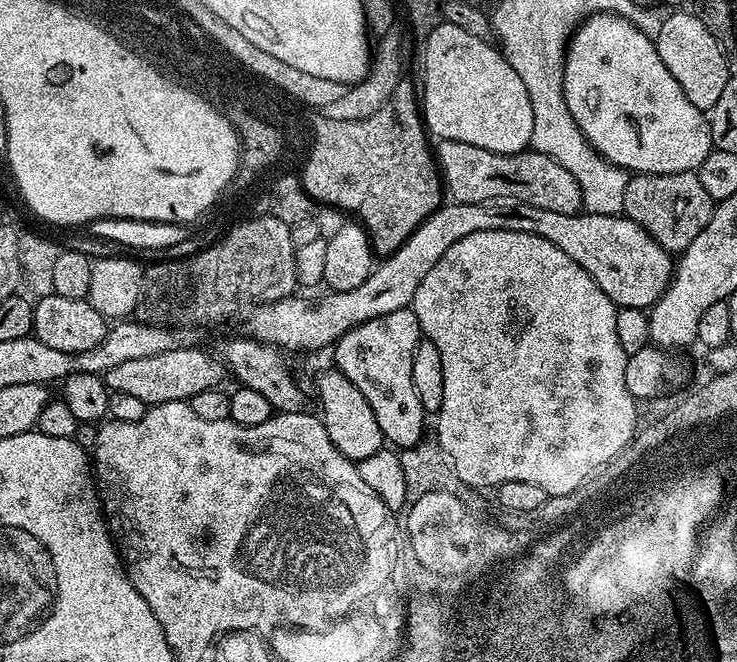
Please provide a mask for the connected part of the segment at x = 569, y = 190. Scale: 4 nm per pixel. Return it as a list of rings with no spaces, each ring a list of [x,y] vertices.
[[[440,140],[434,155],[440,169],[443,187],[455,203],[486,202],[486,198],[514,198],[542,210],[554,210],[567,216],[577,215],[583,209],[582,190],[574,182],[574,174],[541,152],[525,150],[514,154],[498,154],[470,146],[470,142]]]

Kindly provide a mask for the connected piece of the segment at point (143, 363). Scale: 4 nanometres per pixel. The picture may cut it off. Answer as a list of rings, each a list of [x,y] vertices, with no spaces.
[[[178,346],[174,350],[166,350],[162,354],[154,354],[150,358],[137,358],[131,362],[122,362],[109,372],[103,373],[104,385],[109,393],[131,394],[134,398],[142,398],[146,405],[174,402],[194,398],[202,390],[214,390],[223,385],[226,377],[226,365],[223,359],[210,356],[198,348]]]

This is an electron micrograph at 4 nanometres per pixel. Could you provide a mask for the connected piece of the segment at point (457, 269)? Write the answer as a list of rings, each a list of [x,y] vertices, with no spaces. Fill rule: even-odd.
[[[482,230],[482,231],[481,231],[481,232],[479,232],[479,233],[478,233],[478,234],[466,234],[466,238],[462,238],[462,239],[461,239],[461,240],[459,240],[459,241],[458,241],[458,242],[454,242],[454,246],[450,246],[450,250],[446,250],[446,254],[442,254],[442,258],[438,258],[438,262],[434,262],[434,267],[433,267],[433,268],[431,268],[431,270],[430,270],[430,274],[426,274],[426,278],[422,278],[422,286],[418,286],[418,294],[414,294],[414,298],[413,298],[413,299],[412,299],[412,307],[411,307],[411,310],[412,310],[412,312],[413,312],[413,314],[414,314],[414,315],[416,315],[416,317],[417,317],[417,318],[418,318],[418,326],[419,326],[419,327],[420,327],[420,330],[421,330],[421,333],[422,333],[422,336],[423,336],[423,339],[425,339],[425,340],[429,340],[429,341],[430,341],[430,342],[434,342],[434,346],[438,346],[438,355],[439,355],[439,356],[441,356],[441,358],[442,358],[442,406],[441,406],[441,407],[440,407],[440,411],[439,411],[439,413],[438,413],[438,415],[437,415],[437,416],[436,416],[436,417],[435,417],[435,420],[436,420],[436,419],[437,419],[437,420],[436,420],[436,436],[437,436],[437,438],[438,438],[438,439],[440,439],[440,446],[439,446],[439,442],[438,442],[438,448],[441,448],[441,450],[442,450],[442,451],[444,451],[444,452],[445,452],[445,454],[443,454],[443,455],[444,455],[444,456],[445,456],[445,457],[447,457],[447,459],[448,459],[448,460],[449,460],[449,461],[452,461],[452,463],[453,463],[453,464],[454,464],[454,466],[458,466],[458,467],[459,467],[459,471],[458,471],[458,476],[459,476],[459,477],[460,477],[460,478],[461,478],[461,480],[462,480],[462,481],[464,481],[464,482],[465,482],[465,483],[466,483],[466,484],[468,484],[468,485],[469,485],[469,487],[470,487],[470,488],[472,488],[472,489],[475,489],[475,490],[491,490],[491,489],[493,489],[493,488],[495,488],[495,487],[497,487],[497,486],[499,486],[499,485],[502,485],[502,484],[505,484],[505,483],[506,483],[506,482],[516,482],[516,481],[518,481],[518,482],[531,482],[531,483],[538,483],[538,484],[543,484],[543,485],[544,485],[544,488],[549,488],[549,489],[551,489],[551,493],[552,493],[552,495],[554,495],[554,496],[556,496],[556,495],[562,495],[562,494],[569,494],[569,492],[570,492],[570,490],[572,490],[572,489],[573,489],[573,488],[576,488],[576,484],[578,484],[578,483],[580,483],[580,480],[582,480],[582,479],[583,479],[583,478],[584,478],[584,476],[587,476],[587,475],[588,475],[588,472],[590,472],[590,473],[591,473],[591,474],[593,474],[593,475],[595,475],[595,476],[596,476],[596,475],[597,475],[597,473],[599,473],[599,472],[600,472],[600,471],[601,471],[601,468],[604,468],[604,469],[607,469],[607,468],[608,468],[608,467],[609,467],[609,464],[610,464],[610,463],[609,463],[609,461],[608,461],[608,456],[612,456],[612,454],[613,454],[613,452],[616,452],[616,449],[617,449],[617,448],[620,448],[620,446],[621,446],[621,445],[622,445],[622,444],[624,444],[624,441],[625,441],[625,440],[626,440],[626,439],[628,439],[628,435],[629,435],[629,433],[630,433],[630,432],[631,432],[631,431],[632,431],[632,422],[633,422],[633,420],[634,420],[634,419],[635,419],[635,418],[636,418],[636,417],[637,417],[637,416],[638,416],[638,410],[636,410],[636,407],[638,407],[638,401],[637,401],[637,399],[636,399],[636,397],[635,397],[635,396],[632,396],[632,395],[631,395],[631,394],[630,394],[630,390],[628,390],[628,389],[627,389],[627,388],[626,388],[626,362],[627,362],[627,361],[628,361],[628,357],[629,357],[629,353],[626,353],[626,352],[624,352],[624,351],[623,351],[623,350],[622,350],[622,342],[620,342],[620,341],[619,341],[619,340],[618,340],[618,318],[617,318],[617,317],[616,317],[616,309],[617,309],[617,307],[618,307],[618,305],[616,305],[616,303],[615,303],[615,302],[614,302],[614,301],[613,301],[613,300],[611,300],[611,298],[609,298],[609,296],[607,296],[607,295],[606,295],[606,293],[605,293],[605,292],[604,292],[604,291],[603,291],[603,290],[602,290],[602,286],[598,286],[598,282],[594,282],[594,278],[590,278],[590,274],[586,274],[586,270],[582,270],[582,266],[578,266],[578,262],[574,262],[574,258],[570,258],[570,254],[566,254],[566,253],[565,253],[565,252],[564,252],[564,251],[562,251],[562,250],[558,250],[558,246],[554,246],[554,242],[546,242],[546,238],[538,238],[538,234],[522,234],[522,233],[521,233],[521,232],[519,232],[519,231],[518,231],[518,230]]]

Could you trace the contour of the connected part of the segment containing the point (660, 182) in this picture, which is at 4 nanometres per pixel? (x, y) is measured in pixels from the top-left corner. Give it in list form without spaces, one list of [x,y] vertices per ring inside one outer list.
[[[695,171],[678,174],[629,175],[624,195],[623,215],[629,216],[638,226],[642,226],[665,249],[679,254],[702,234],[706,222],[710,222],[714,202],[706,194],[699,175]]]

